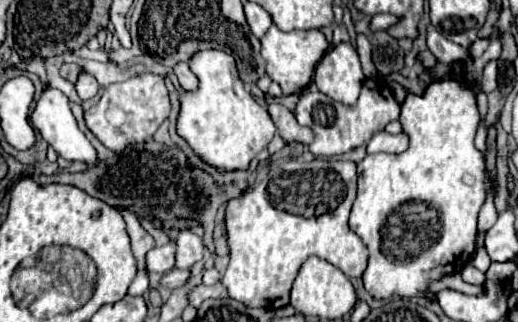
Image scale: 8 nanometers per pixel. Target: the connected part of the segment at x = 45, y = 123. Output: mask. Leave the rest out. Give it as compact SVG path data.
M45 88L41 98L35 104L35 110L29 116L29 122L31 122L31 126L35 126L41 132L41 136L49 142L49 146L55 148L55 152L61 158L65 158L65 160L83 160L87 164L93 164L97 160L95 148L85 138L85 134L79 130L77 120L75 120L73 112L71 112L71 106L69 106L69 98L61 90Z

